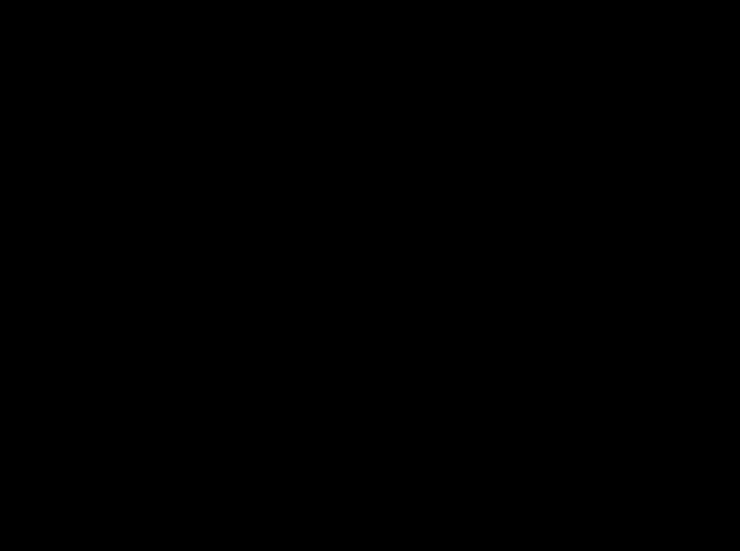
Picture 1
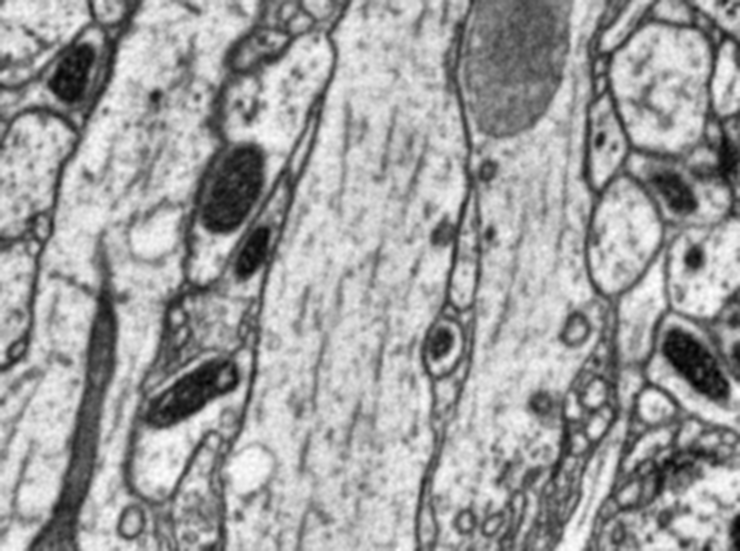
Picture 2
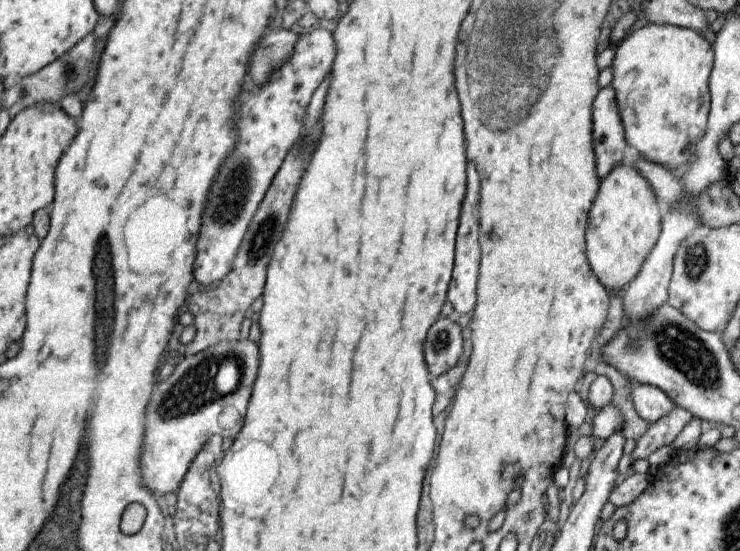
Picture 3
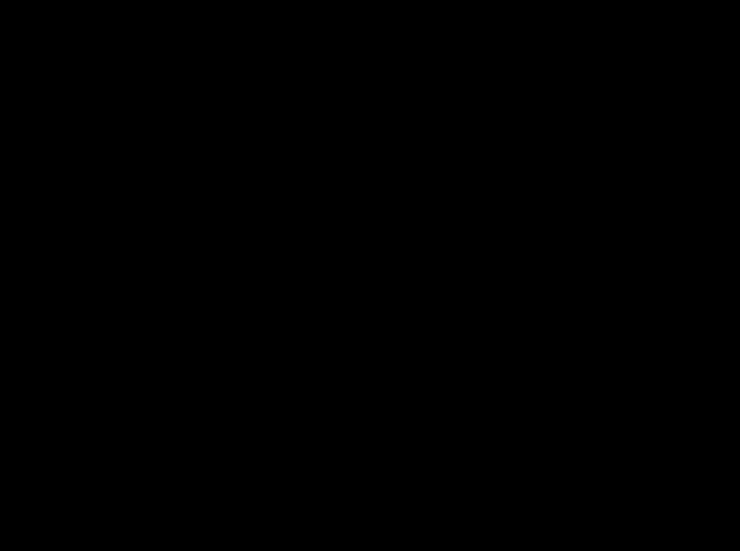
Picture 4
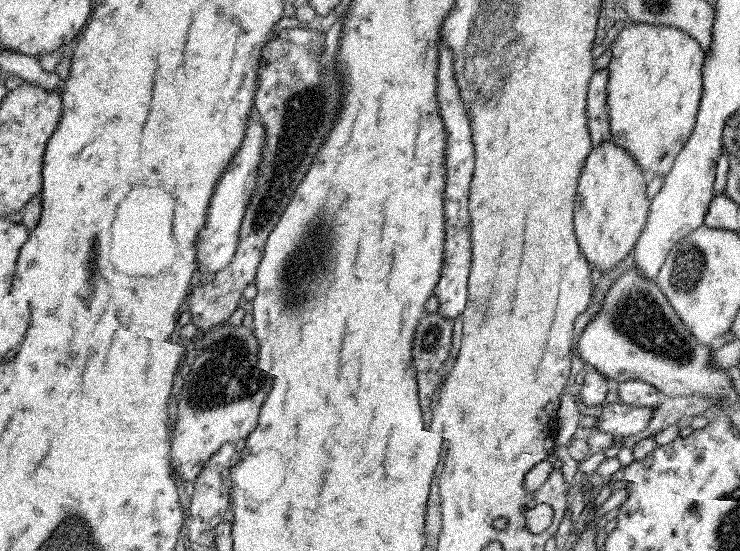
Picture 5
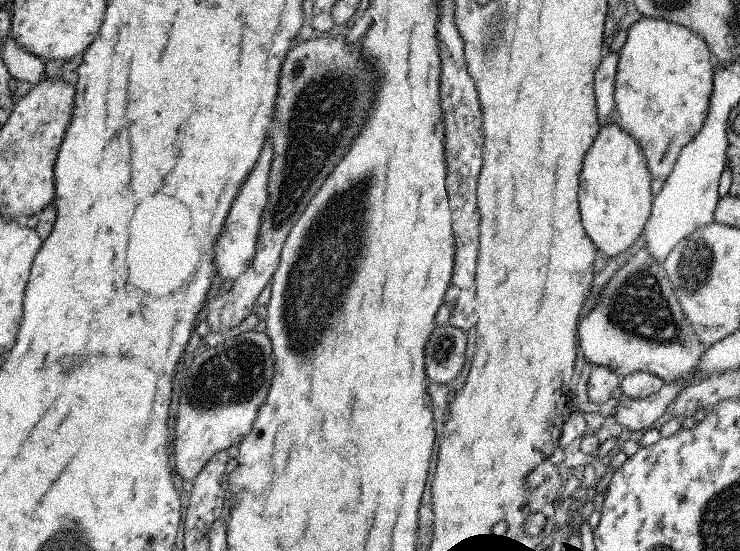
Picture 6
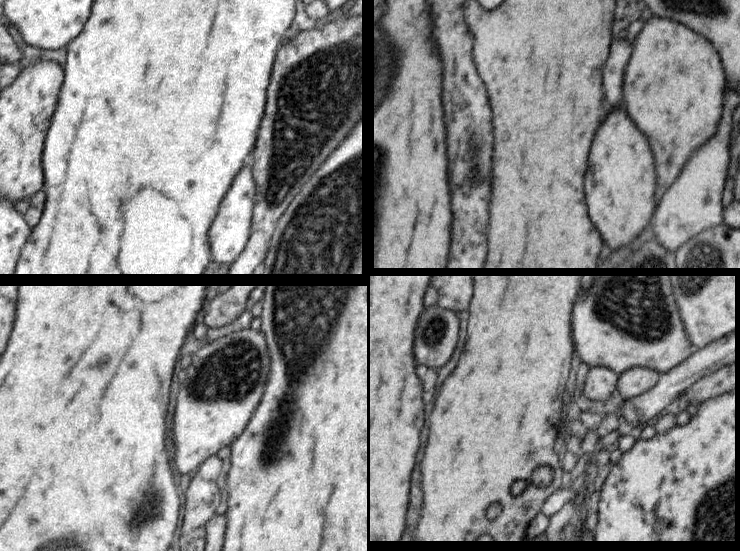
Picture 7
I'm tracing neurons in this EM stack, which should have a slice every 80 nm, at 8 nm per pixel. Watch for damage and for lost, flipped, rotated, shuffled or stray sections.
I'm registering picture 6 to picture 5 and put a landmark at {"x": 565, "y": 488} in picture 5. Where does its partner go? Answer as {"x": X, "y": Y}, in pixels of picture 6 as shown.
{"x": 552, "y": 478}

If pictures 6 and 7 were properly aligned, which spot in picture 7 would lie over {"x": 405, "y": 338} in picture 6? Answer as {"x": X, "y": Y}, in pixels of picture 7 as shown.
{"x": 396, "y": 320}

